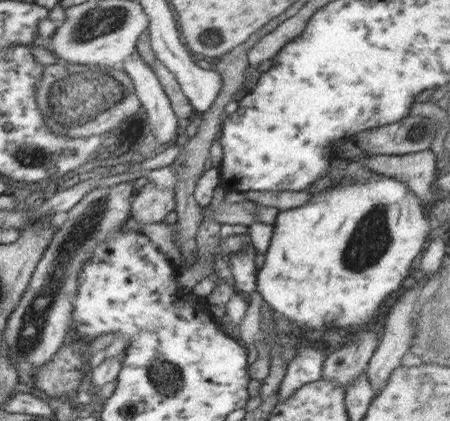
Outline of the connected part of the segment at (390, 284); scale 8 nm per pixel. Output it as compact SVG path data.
M373 172L372 176L365 182L362 182L361 179L354 179L353 181L344 181L342 179L337 186L332 185L332 187L327 187L319 193L314 193L307 204L286 211L279 211L273 225L271 243L265 253L265 261L262 264L262 268L257 271L256 291L262 295L263 300L273 310L284 315L291 322L297 323L297 326L300 328L305 327L308 330L322 330L326 332L326 326L335 326L342 333L345 333L352 330L353 326L362 326L362 324L377 316L378 309L381 304L384 304L389 294L398 290L403 284L408 283L413 277L416 260L426 248L428 243L427 236L433 225L423 212L423 208L424 204L409 189L406 182L400 182L398 179L388 175Z

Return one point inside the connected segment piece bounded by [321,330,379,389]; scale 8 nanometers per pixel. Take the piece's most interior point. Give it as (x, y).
(346, 363)

